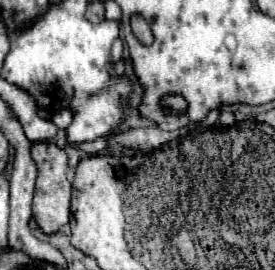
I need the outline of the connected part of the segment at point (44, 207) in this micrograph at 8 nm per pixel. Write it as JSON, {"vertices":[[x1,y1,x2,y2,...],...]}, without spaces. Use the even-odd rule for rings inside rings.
{"vertices":[[34,143,32,145,32,157,38,165,38,179,36,179,36,193,32,201,32,217,36,219,38,227,44,233,56,233,60,227,68,225,70,221,70,195,72,187,66,177,68,171,68,157,64,149,50,145,50,143]]}

